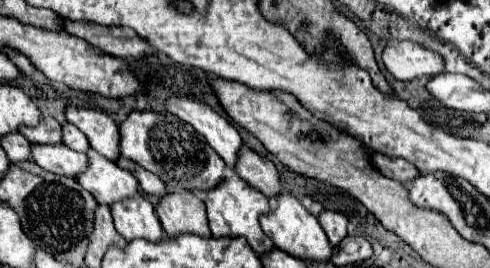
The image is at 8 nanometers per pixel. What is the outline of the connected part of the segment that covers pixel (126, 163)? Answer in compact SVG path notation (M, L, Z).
M120 156L116 164L118 164L120 168L126 168L128 172L132 172L132 174L140 180L140 188L142 188L146 194L150 194L150 196L154 196L154 198L158 198L158 200L162 200L162 198L168 194L166 184L164 184L160 178L156 178L156 174L140 168L136 162Z

